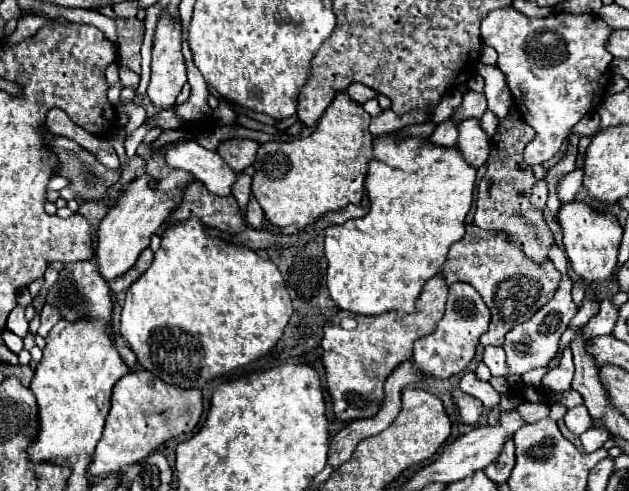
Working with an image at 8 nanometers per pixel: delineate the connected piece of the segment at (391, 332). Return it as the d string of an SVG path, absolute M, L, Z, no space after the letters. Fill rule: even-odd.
M440 273L432 277L420 297L416 299L416 311L404 319L396 319L394 313L380 317L360 317L350 311L338 311L330 323L324 325L322 337L322 363L326 369L326 391L332 401L332 411L338 421L354 421L362 417L374 417L382 405L382 385L396 365L412 355L412 345L424 333L430 333L444 315L448 285ZM350 317L350 329L342 327L342 321Z

